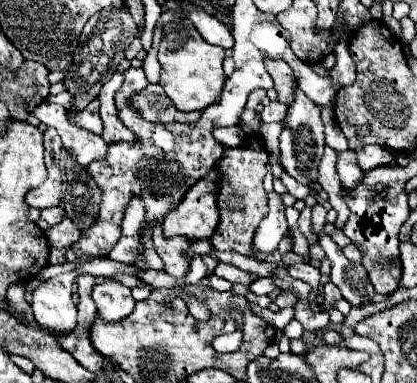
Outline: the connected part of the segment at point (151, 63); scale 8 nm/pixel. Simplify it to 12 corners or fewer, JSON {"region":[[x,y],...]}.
{"region":[[160,28],[154,30],[154,44],[142,62],[148,82],[158,84],[160,62],[156,60]]}

